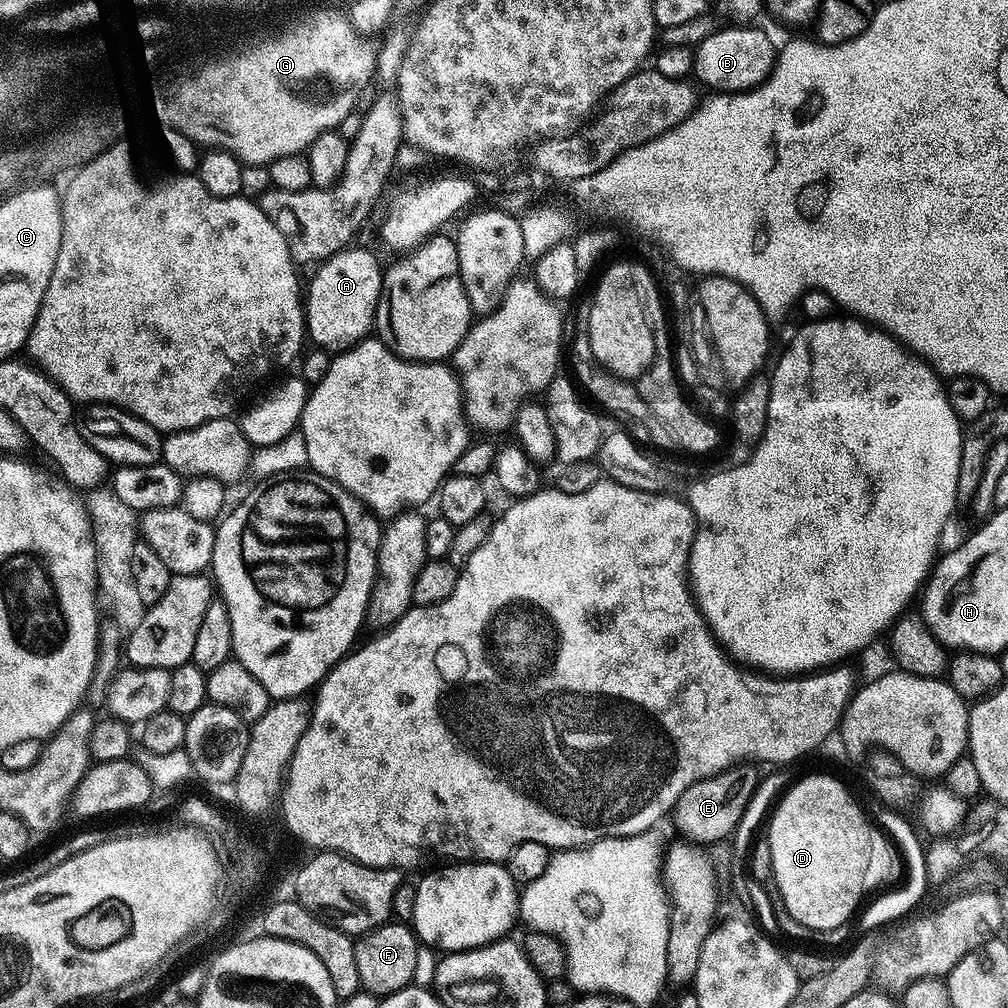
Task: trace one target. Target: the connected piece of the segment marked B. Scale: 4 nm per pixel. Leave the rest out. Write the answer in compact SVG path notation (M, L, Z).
M759 26L725 27L711 32L701 44L695 45L695 75L700 75L701 82L709 84L712 90L719 90L724 94L729 92L747 92L750 88L757 88L772 73L772 68L776 64L777 45L775 43L772 45L771 38L762 29L758 28Z

